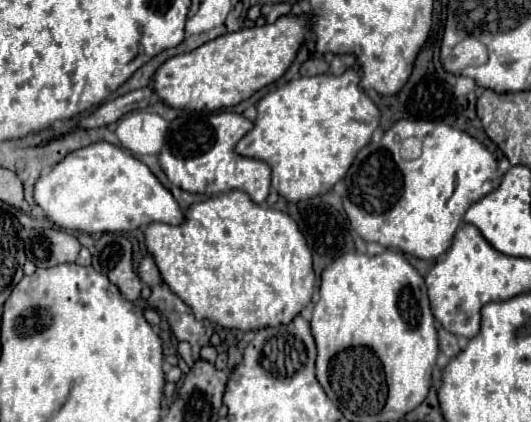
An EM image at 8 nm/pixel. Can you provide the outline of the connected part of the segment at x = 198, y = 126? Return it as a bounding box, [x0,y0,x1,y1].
[159,113,271,203]

